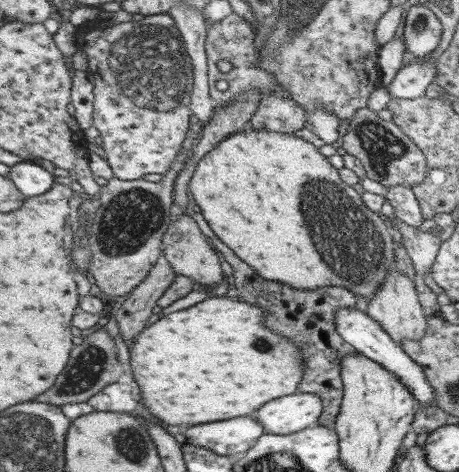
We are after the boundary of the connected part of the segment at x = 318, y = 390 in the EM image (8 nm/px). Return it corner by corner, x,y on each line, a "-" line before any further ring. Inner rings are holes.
194,212
190,216
200,225
202,233
208,233
208,238
212,241
212,245
215,245
216,249
221,251
225,261
234,269
234,285
239,292
238,299
272,311
272,315
268,317
268,327
272,327
280,335
286,335
292,343
296,343
302,349
304,371
302,378
300,378
298,392
315,394
320,399
322,412
319,416
318,425
324,426
335,422
343,398
340,361
346,355
356,351
352,345
346,343
340,337
340,334
336,332
334,317
338,307
340,309
350,309
350,307
354,306
353,293
346,291
344,294
341,290
330,290
329,288
321,288
319,291
314,292
294,291
286,283
262,279
258,275
258,271
254,271
246,261
242,261
228,245
222,245
222,241
216,237
213,230
210,230
201,212

